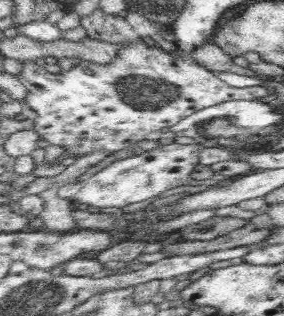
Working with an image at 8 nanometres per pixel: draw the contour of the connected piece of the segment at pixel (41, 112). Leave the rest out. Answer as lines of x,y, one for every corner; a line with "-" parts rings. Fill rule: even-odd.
145,43
119,45
113,62
97,65
81,61
71,70
50,74
34,61
20,62
18,79
27,89
25,103
35,111
33,129
49,144
62,146
63,156
87,156
95,150
115,154
143,141
153,130
171,128
183,118
229,99
263,98
268,89
260,84
231,88
193,59
179,59
168,51

